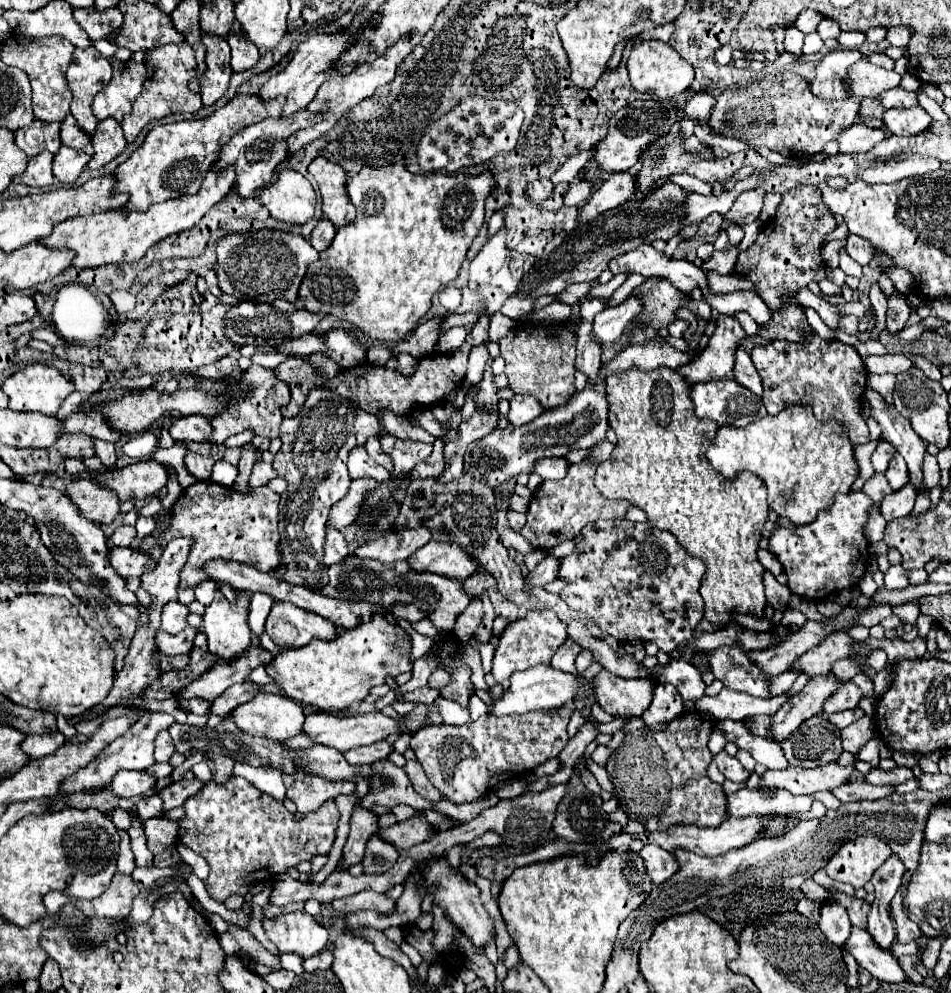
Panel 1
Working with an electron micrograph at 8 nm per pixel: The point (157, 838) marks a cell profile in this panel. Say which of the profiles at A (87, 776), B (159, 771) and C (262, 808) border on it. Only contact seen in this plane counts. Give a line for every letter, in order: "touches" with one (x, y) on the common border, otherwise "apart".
A: apart
B: apart
C: touches (178, 830)

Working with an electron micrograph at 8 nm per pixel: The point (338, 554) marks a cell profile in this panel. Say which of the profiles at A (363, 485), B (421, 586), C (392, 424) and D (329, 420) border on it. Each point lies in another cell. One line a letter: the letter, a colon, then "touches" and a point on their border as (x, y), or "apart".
A: touches (335, 529)
B: touches (339, 562)
C: apart
D: touches (323, 549)

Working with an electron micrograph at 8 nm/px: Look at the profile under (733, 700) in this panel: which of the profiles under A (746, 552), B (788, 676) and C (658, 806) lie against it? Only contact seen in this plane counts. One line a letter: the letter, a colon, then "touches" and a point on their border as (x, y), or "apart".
A: apart
B: touches (780, 694)
C: touches (707, 713)

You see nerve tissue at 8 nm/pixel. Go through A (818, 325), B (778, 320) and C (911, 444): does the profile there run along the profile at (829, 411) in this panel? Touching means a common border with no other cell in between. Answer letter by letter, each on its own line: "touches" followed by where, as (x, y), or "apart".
A: touches (821, 336)
B: touches (787, 340)
C: touches (863, 395)

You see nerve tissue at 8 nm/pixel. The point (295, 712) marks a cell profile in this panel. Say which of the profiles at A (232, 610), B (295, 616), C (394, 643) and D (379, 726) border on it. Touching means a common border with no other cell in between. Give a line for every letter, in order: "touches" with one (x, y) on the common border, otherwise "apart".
A: apart
B: apart
C: touches (294, 700)
D: touches (303, 722)

